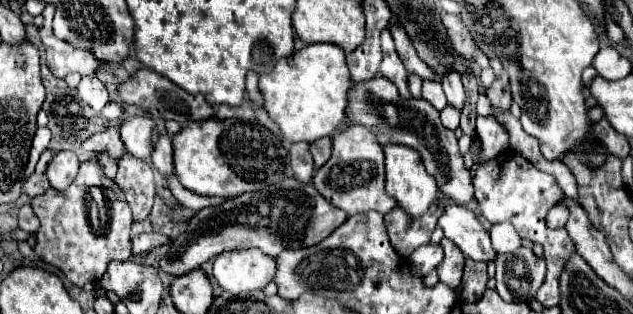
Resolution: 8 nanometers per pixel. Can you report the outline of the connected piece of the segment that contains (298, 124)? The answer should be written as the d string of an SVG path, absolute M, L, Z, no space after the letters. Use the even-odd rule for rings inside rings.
M335 44L303 46L291 60L279 60L269 74L263 74L259 88L265 98L265 112L279 124L287 142L315 142L315 138L331 136L345 122L349 104L351 76L345 52Z

